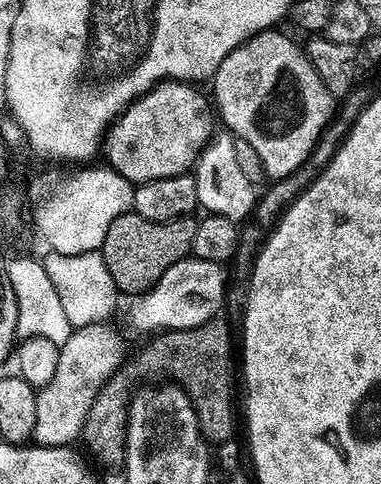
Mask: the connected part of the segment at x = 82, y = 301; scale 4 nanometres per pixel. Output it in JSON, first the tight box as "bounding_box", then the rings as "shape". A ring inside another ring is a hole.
{"bounding_box":[43,250,118,327],"shape":[[[100,250],[82,251],[76,255],[49,253],[43,259],[46,276],[50,276],[50,284],[54,284],[54,292],[58,292],[58,301],[66,312],[66,320],[72,327],[89,326],[94,322],[104,322],[107,314],[116,304],[118,291],[114,284],[114,276],[110,276],[110,268],[106,268],[106,260]]]}

